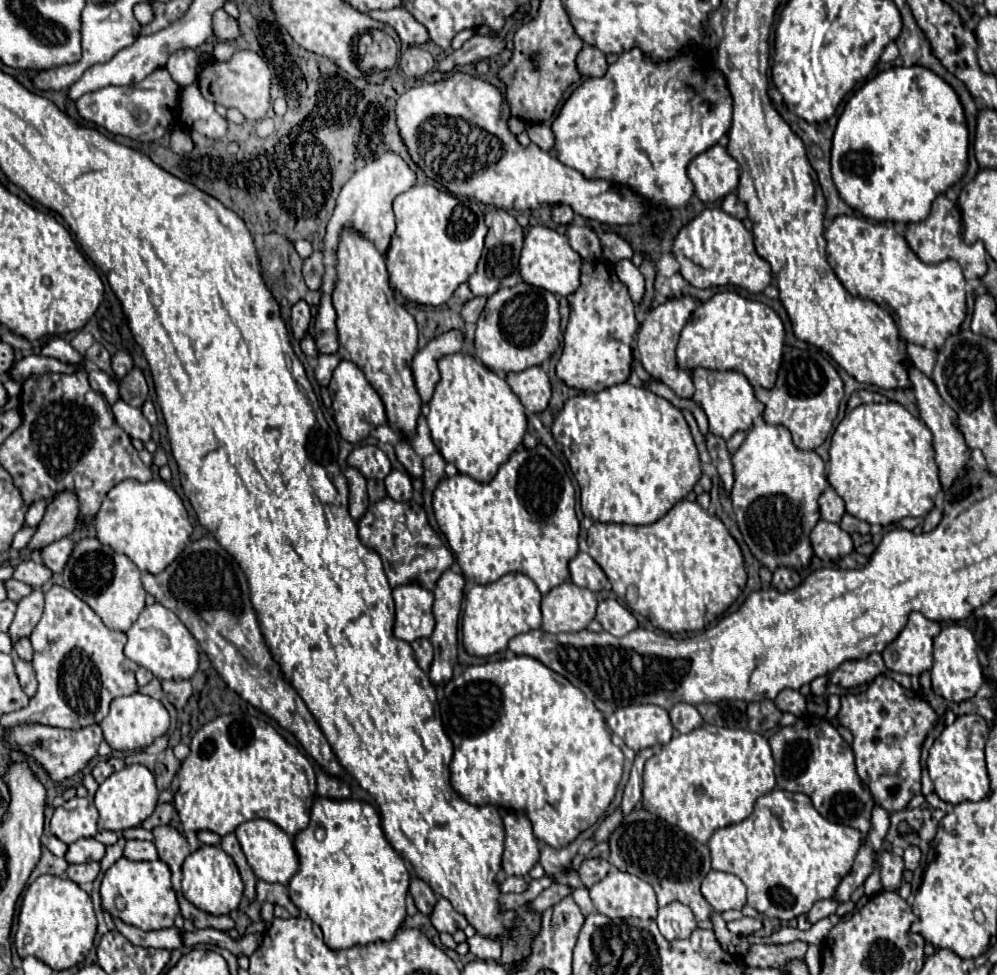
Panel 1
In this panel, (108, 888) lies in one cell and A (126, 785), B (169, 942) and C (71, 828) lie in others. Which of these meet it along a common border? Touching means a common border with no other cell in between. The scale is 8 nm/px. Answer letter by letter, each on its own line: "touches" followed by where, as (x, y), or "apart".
A: apart
B: touches (140, 928)
C: apart

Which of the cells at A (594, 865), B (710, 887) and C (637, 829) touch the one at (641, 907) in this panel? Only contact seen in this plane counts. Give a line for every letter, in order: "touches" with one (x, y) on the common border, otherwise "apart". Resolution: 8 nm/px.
A: touches (601, 879)
B: apart
C: touches (642, 879)

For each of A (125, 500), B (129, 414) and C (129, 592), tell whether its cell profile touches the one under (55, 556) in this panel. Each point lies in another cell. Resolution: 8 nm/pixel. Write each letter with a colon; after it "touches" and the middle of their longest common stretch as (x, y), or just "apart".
A: apart
B: apart
C: touches (68, 558)

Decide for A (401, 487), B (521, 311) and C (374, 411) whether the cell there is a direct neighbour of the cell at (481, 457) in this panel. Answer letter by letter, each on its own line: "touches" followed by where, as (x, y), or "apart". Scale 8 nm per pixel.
A: apart
B: touches (487, 366)
C: apart

